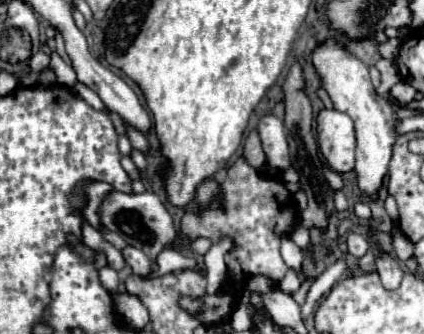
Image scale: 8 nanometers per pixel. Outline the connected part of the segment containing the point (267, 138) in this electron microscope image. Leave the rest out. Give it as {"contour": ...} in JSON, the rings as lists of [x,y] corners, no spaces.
{"contour":[[[265,115],[259,121],[257,129],[263,143],[263,151],[267,155],[267,163],[273,169],[287,169],[291,161],[289,161],[289,145],[283,121],[275,115]]]}

